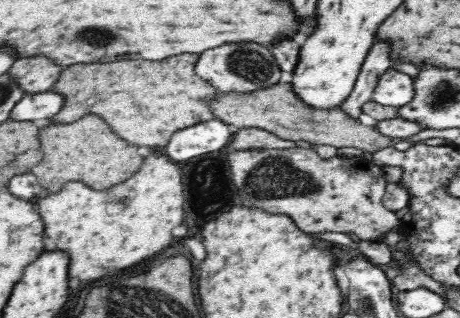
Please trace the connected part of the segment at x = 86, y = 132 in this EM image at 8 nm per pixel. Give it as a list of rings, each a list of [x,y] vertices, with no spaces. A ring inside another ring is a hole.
[[[88,115],[68,125],[50,123],[40,131],[40,143],[44,159],[32,169],[32,173],[38,177],[38,183],[44,189],[54,193],[58,193],[68,181],[84,181],[96,191],[108,189],[132,177],[144,159],[134,145],[128,145],[124,139],[116,137],[110,125],[98,115]]]

